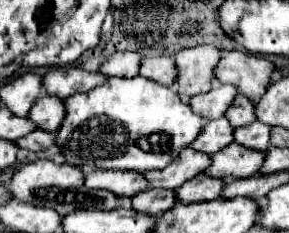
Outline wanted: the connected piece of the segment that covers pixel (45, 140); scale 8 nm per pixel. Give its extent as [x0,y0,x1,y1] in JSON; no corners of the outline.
[17,131,55,151]

